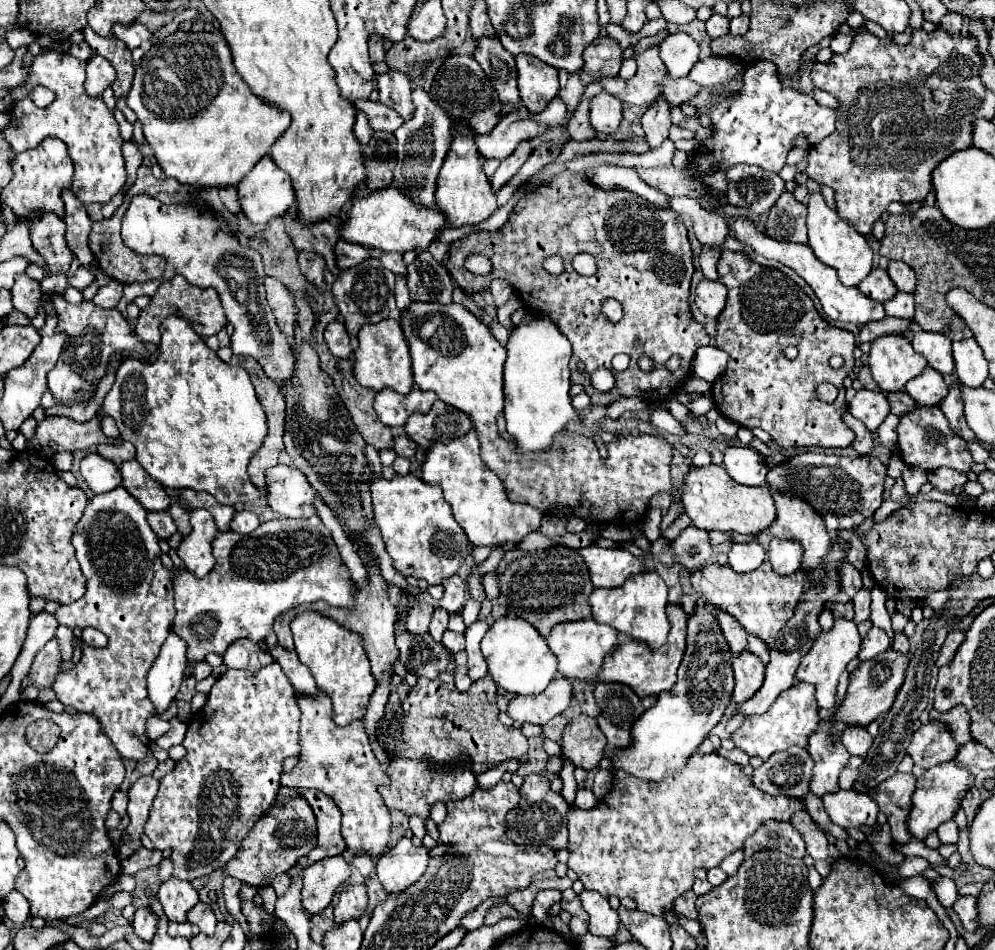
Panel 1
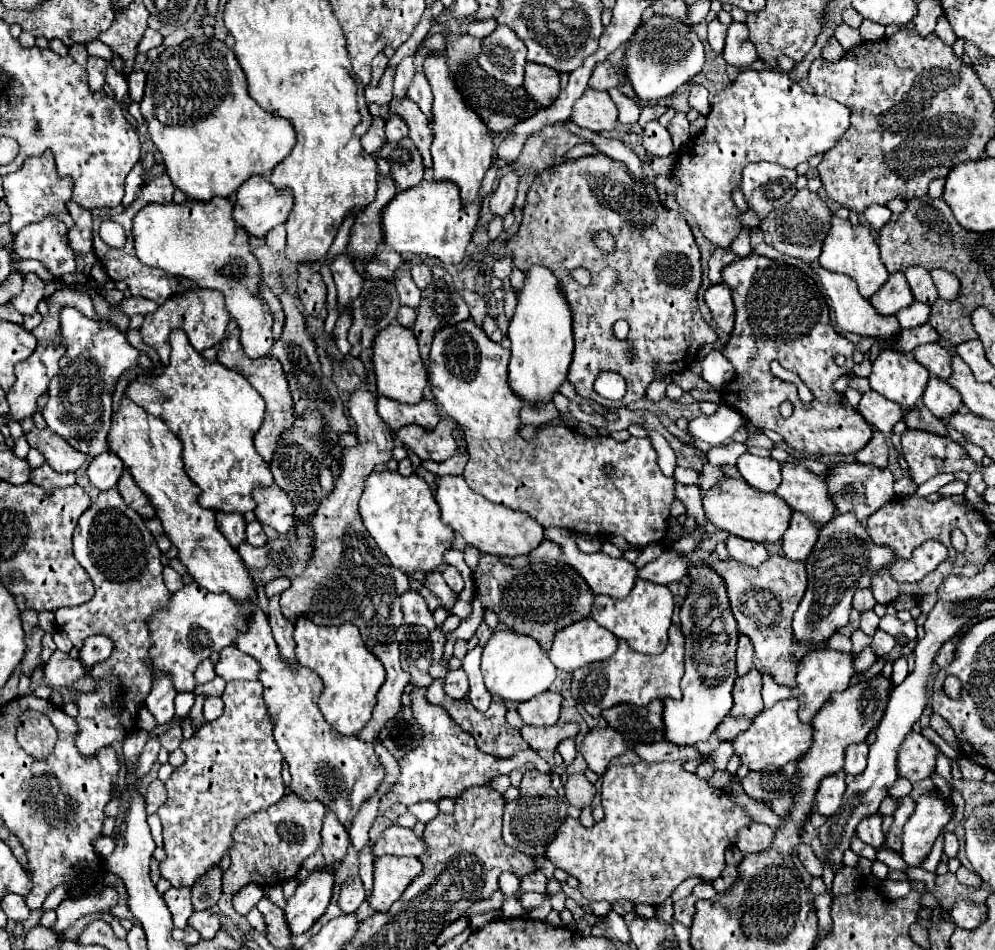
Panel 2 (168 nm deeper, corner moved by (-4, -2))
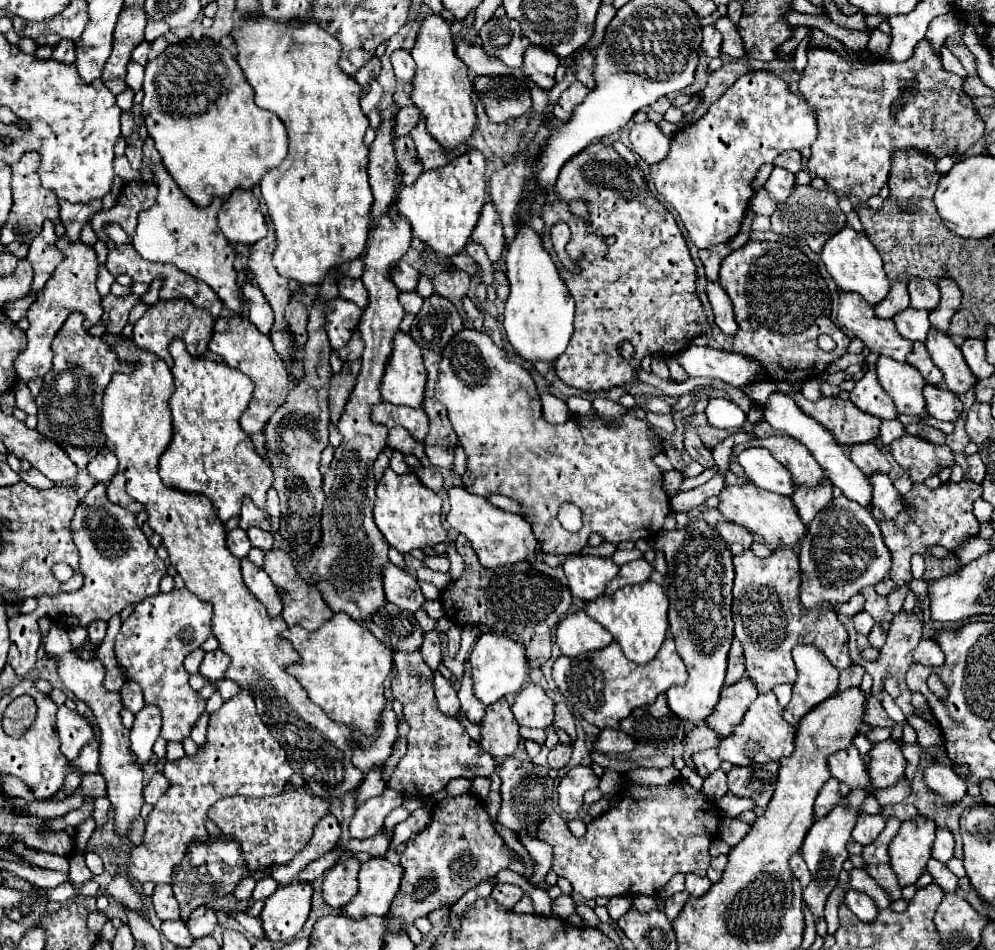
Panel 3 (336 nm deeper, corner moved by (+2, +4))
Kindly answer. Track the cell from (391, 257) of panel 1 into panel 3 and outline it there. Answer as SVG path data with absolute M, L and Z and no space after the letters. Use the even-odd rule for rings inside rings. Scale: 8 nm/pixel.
M400 292L400 304L404 306L406 312L416 314L422 306L422 296L418 292Z

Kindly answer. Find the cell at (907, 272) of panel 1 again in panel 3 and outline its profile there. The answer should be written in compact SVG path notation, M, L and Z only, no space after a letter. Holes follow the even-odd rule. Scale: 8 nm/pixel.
M920 276L910 278L908 292L910 292L910 306L914 308L934 310L940 302L938 286L930 278L920 278Z

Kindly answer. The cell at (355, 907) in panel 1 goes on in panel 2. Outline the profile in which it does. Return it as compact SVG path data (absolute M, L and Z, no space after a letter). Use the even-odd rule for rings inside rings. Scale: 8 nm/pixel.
M356 876L356 878L350 878L342 884L342 890L340 890L340 898L338 898L338 904L342 908L344 914L352 914L358 910L358 906L366 900L366 890L364 890L364 884L362 880Z

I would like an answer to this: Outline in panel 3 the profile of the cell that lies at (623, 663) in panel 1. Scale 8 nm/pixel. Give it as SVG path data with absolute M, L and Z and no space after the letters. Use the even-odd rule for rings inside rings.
M666 638L660 652L648 664L630 662L620 644L612 642L602 650L586 652L574 658L560 656L554 662L552 678L560 694L570 700L576 712L590 724L598 728L618 728L618 722L630 714L636 706L646 706L656 700L658 694L664 694L670 686L684 684L688 680L682 658L676 652L674 638Z

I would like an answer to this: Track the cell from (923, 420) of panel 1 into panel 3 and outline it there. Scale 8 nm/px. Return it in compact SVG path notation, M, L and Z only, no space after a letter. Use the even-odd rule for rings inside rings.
M910 434L894 440L890 448L894 460L910 474L910 480L916 484L954 464L954 454L948 446L940 446L938 450L932 442Z

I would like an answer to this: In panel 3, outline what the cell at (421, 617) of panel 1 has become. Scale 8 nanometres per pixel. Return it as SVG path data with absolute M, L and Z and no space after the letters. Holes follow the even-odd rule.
M388 564L382 574L384 574L384 592L392 604L396 604L400 610L408 610L408 612L416 612L422 606L424 594L420 590L416 578L412 578L404 570L396 568L394 564Z

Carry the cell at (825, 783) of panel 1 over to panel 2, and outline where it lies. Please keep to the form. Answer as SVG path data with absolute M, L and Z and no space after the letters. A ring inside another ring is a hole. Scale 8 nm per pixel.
M844 770L824 778L816 794L816 812L826 818L832 816L842 802L844 790L846 790L846 772Z

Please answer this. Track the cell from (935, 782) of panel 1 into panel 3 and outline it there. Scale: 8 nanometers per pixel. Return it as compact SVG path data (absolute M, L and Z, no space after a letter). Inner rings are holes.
M916 816L916 818L902 822L900 832L896 834L896 838L890 844L890 864L900 880L900 886L914 884L920 878L920 874L926 870L926 862L932 856L934 832L936 832L936 822L932 818L926 818L926 816Z

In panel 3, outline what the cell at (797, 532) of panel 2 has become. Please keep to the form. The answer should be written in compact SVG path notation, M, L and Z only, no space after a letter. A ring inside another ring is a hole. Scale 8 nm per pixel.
M818 484L818 488L796 488L792 494L792 502L798 510L798 516L808 526L814 516L832 500L830 486Z

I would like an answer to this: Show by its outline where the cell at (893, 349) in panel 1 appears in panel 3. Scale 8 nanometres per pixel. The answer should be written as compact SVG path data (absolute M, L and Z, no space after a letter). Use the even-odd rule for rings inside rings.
M880 356L876 362L876 376L880 386L894 400L898 414L918 416L924 410L924 380L922 374L908 362L896 362L888 356Z

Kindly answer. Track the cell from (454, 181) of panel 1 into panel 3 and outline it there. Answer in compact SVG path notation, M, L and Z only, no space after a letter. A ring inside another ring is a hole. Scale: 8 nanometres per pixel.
M428 14L420 26L416 46L412 48L412 58L418 66L412 84L412 102L420 108L422 118L426 120L428 132L432 138L446 150L454 152L458 146L466 144L472 138L476 128L476 106L470 98L472 82L468 76L466 64L454 56L454 38L450 36L450 28L442 16Z

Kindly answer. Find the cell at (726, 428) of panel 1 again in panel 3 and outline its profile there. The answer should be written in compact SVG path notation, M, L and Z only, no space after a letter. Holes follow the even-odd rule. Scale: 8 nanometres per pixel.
M770 394L766 406L764 406L764 420L780 434L792 436L796 440L800 440L816 458L816 462L822 466L826 478L830 478L830 482L834 486L838 486L846 498L856 500L858 504L862 504L864 508L870 508L870 500L872 500L872 488L868 478L862 474L862 470L856 468L856 464L850 462L848 456L844 456L844 450L836 444L834 436L830 436L830 432L826 432L826 428L822 428L822 424L818 424L816 420L810 420L810 416L802 414L802 410L798 410L798 406L794 404L792 398L784 396L784 394Z

